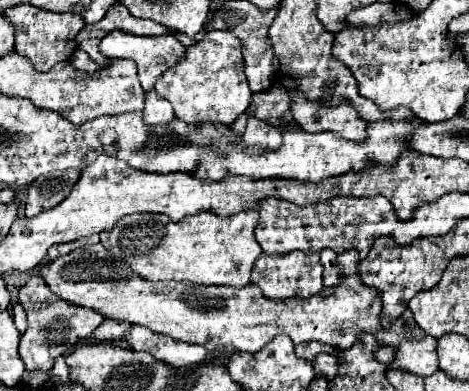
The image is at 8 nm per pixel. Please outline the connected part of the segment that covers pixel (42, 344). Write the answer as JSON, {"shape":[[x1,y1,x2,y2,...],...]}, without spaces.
{"shape":[[32,276,30,282,20,288,18,302,22,304,22,308,28,316,28,328,20,340,20,356,26,364,28,374,32,374,34,370,48,372,58,356,66,354,80,340,88,338,104,320,104,316,100,312,94,312,90,308,74,308,72,304,58,300,50,292,50,288,46,288,46,284,42,284,42,280,38,276]]}

